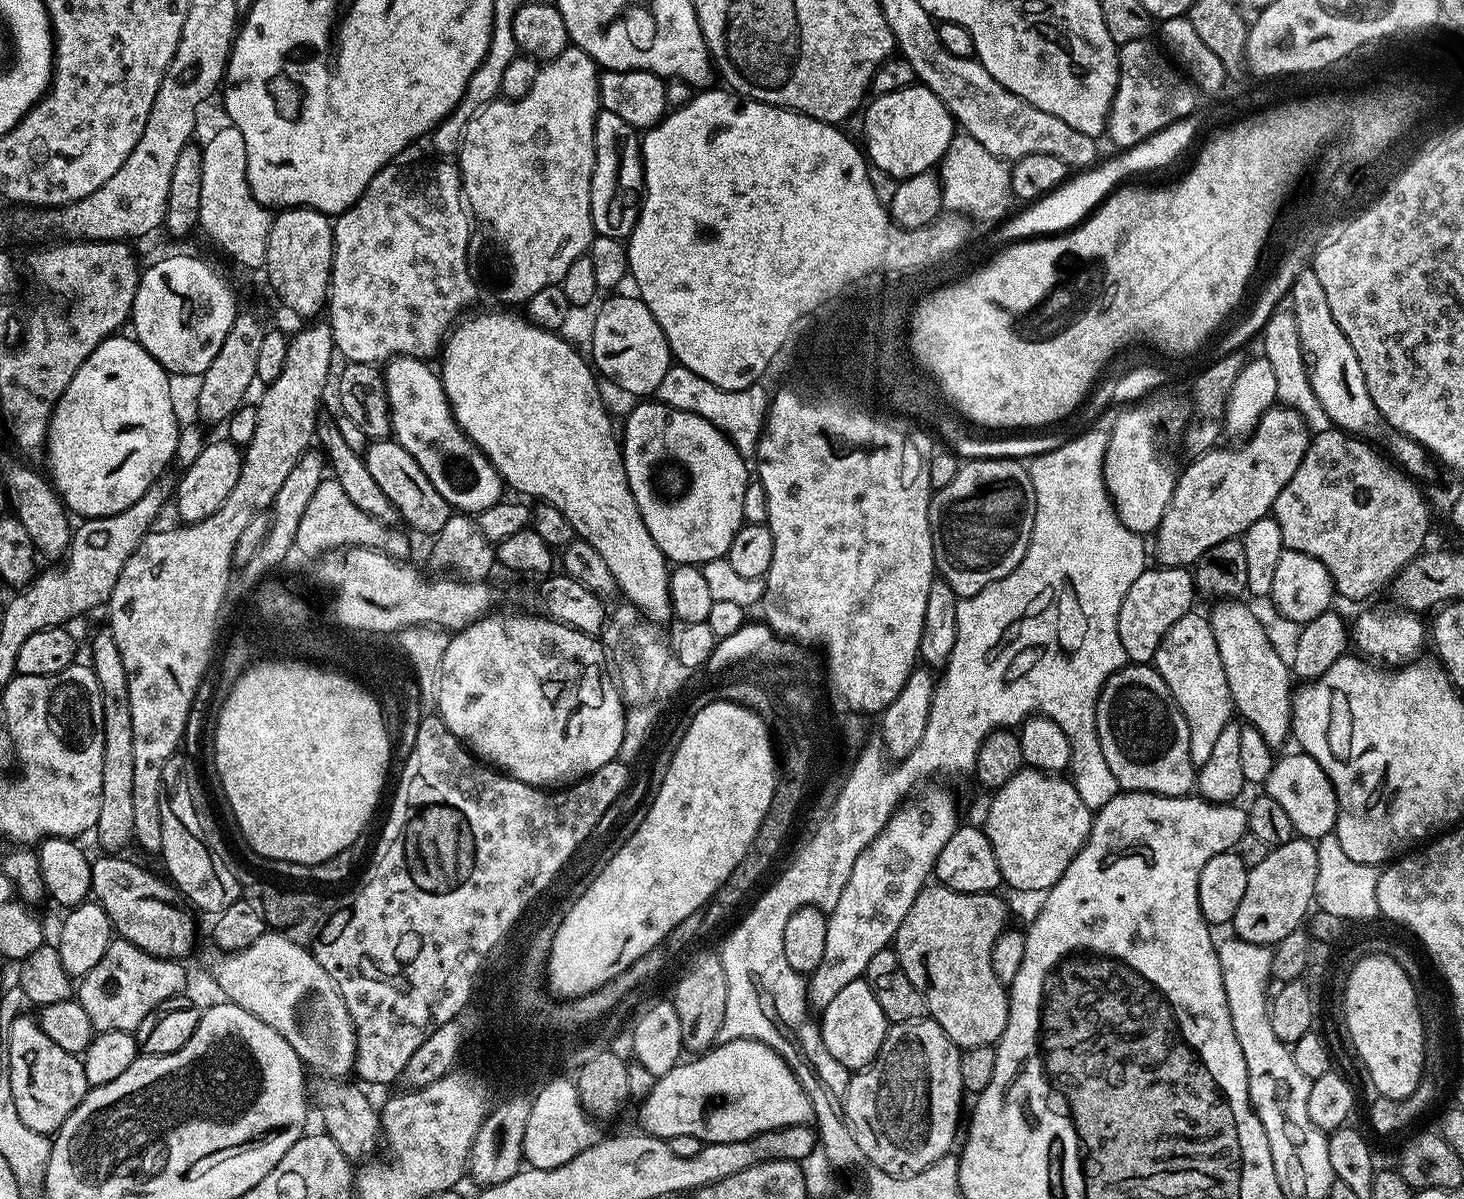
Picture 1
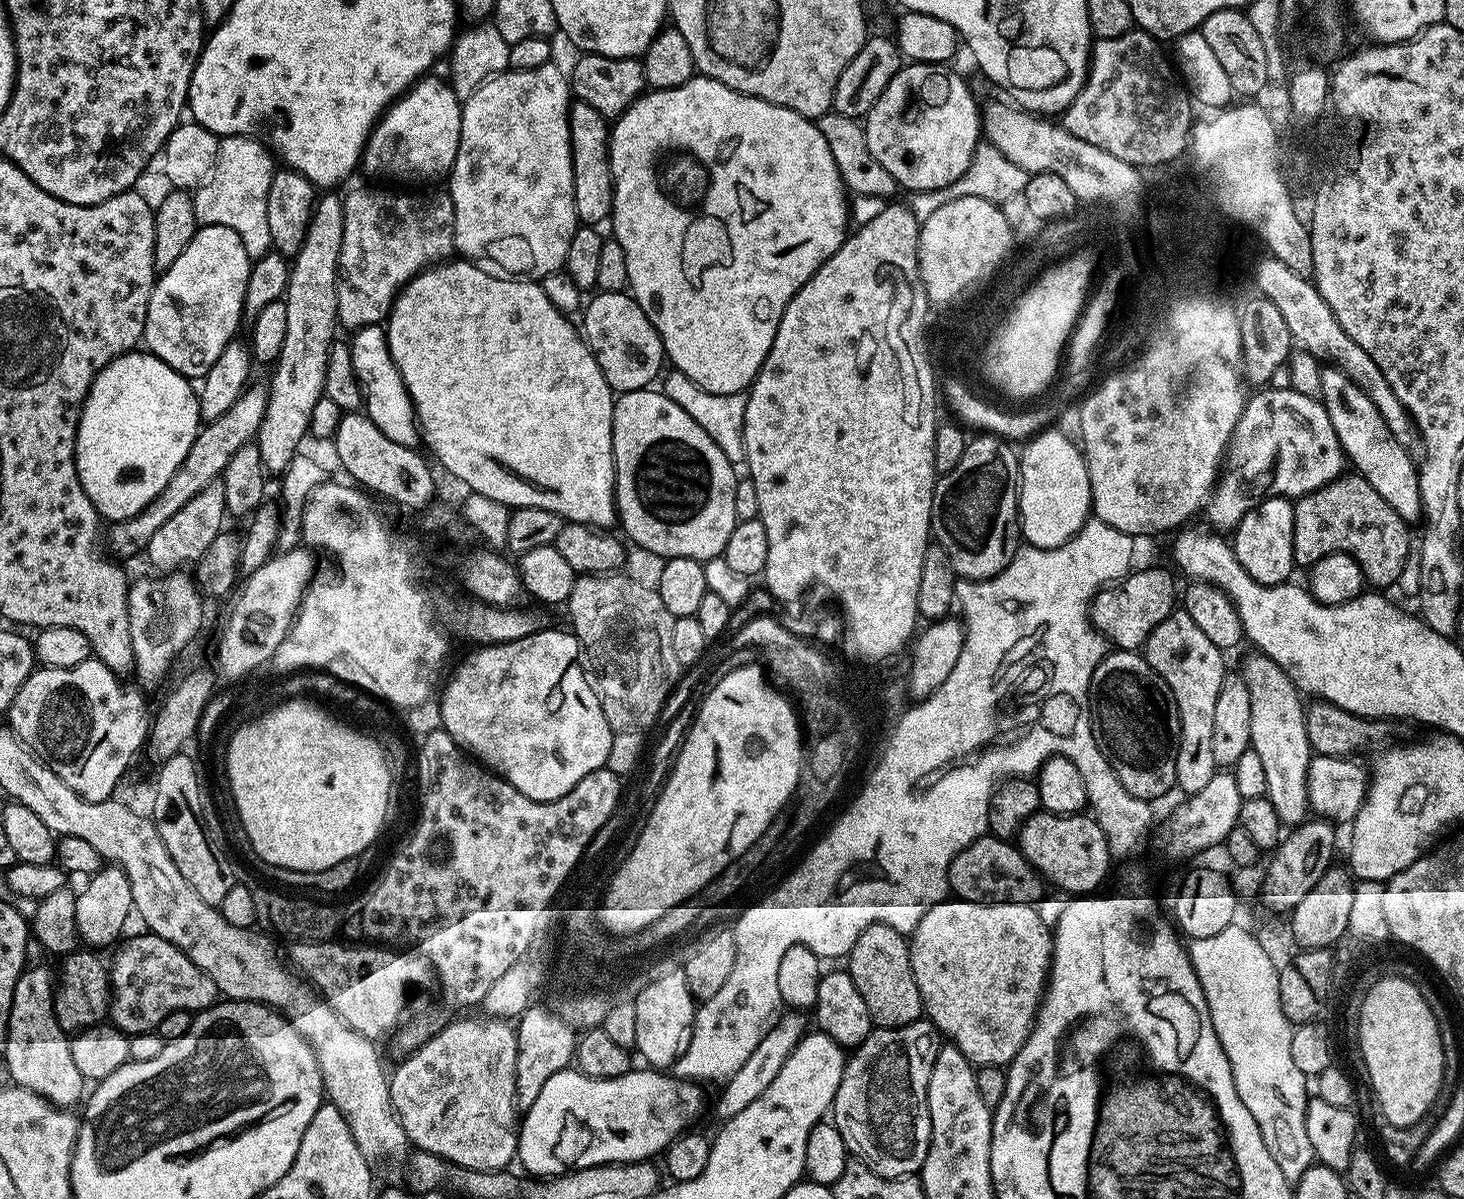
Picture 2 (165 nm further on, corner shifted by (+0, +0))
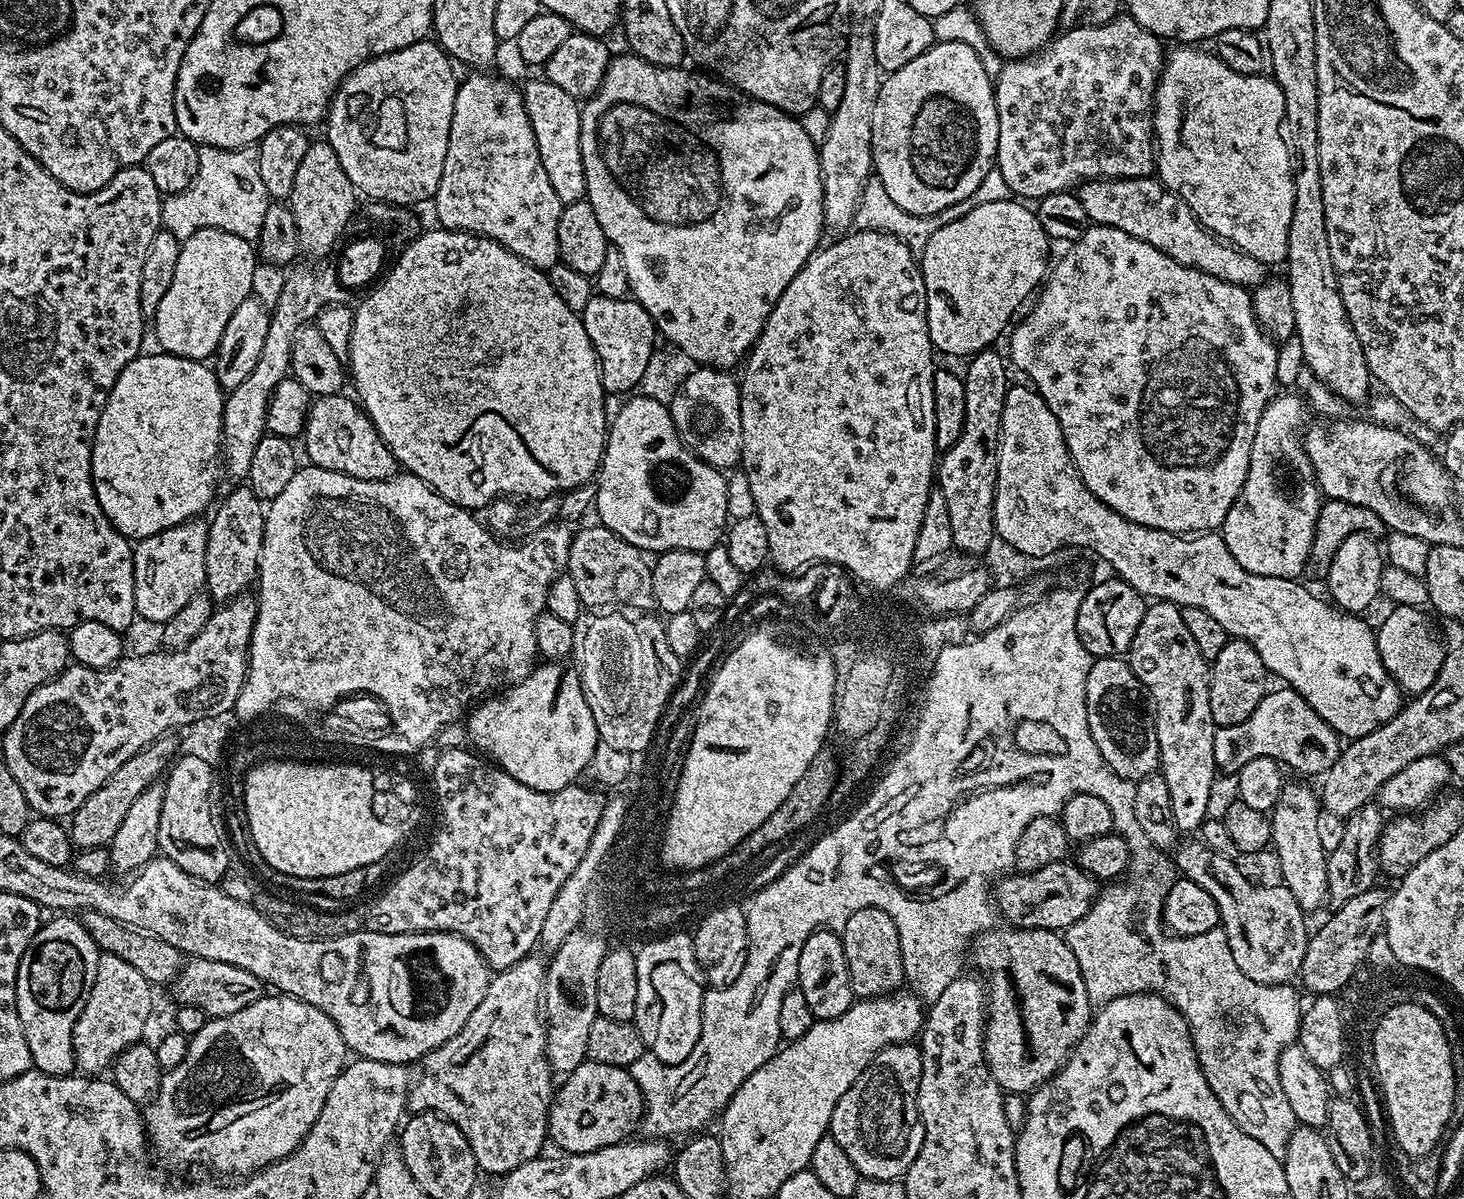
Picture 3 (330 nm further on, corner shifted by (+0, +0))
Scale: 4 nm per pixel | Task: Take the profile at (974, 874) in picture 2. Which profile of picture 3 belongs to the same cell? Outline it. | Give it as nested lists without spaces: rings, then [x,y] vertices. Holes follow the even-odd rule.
[[[1062,860],[1042,866],[1042,870],[1005,875],[994,884],[994,904],[999,915],[1018,928],[1071,929],[1074,922],[1092,909],[1097,895],[1096,877],[1085,872],[1079,863]]]

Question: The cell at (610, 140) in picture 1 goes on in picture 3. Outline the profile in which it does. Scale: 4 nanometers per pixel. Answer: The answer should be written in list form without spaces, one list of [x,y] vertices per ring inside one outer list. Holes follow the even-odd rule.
[[[537,78],[522,84],[524,105],[538,142],[538,154],[546,174],[550,174],[550,186],[558,194],[561,205],[573,204],[586,196],[586,178],[582,166],[582,122],[580,121],[581,101],[575,100],[566,90],[554,86],[554,82]]]

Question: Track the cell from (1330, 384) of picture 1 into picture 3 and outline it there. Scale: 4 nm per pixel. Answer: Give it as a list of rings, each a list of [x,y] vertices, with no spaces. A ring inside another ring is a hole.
[[[1176,46],[1167,53],[1164,67],[1160,70],[1160,79],[1156,82],[1156,98],[1152,110],[1152,130],[1154,133],[1154,159],[1156,162],[1155,175],[1164,187],[1181,196],[1196,215],[1196,221],[1214,233],[1219,240],[1232,244],[1238,250],[1250,254],[1265,266],[1271,264],[1283,265],[1286,261],[1286,242],[1290,234],[1290,214],[1294,214],[1294,182],[1292,167],[1288,153],[1288,141],[1284,134],[1284,99],[1282,90],[1276,81],[1267,75],[1247,76],[1238,74],[1238,70],[1230,70],[1226,62],[1222,62],[1215,51],[1203,52],[1200,46]]]

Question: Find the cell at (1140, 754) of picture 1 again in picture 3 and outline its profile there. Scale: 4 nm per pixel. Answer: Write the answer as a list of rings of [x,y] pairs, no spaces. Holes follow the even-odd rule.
[[[1119,656],[1093,659],[1086,678],[1086,718],[1094,742],[1114,774],[1138,781],[1159,769],[1156,722],[1146,703],[1146,693],[1140,679],[1128,665],[1127,659]]]

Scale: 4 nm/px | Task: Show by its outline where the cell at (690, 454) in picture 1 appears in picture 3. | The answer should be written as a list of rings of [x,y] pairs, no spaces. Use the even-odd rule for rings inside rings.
[[[632,394],[620,409],[616,416],[611,417],[608,425],[608,434],[604,441],[604,459],[601,463],[596,485],[596,503],[594,505],[595,515],[600,515],[599,523],[605,528],[609,528],[614,534],[618,534],[626,542],[630,542],[635,548],[640,549],[645,554],[659,554],[670,550],[694,550],[695,552],[706,553],[716,544],[721,543],[726,532],[726,525],[729,523],[727,512],[727,482],[728,476],[721,469],[710,466],[706,462],[699,460],[694,453],[685,448],[682,438],[672,421],[672,413],[669,405],[655,401],[654,398],[641,394]]]

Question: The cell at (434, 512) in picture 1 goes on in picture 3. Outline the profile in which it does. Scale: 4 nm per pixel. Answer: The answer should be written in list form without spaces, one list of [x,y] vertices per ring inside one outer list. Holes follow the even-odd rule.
[[[347,395],[322,396],[311,401],[308,421],[304,424],[302,441],[313,465],[341,472],[359,480],[388,480],[397,475],[394,454],[382,442],[378,430],[370,422],[363,408]]]

